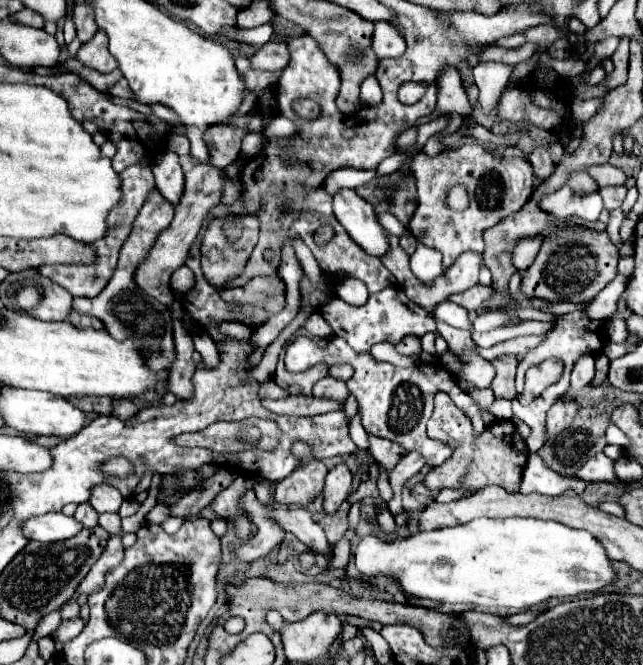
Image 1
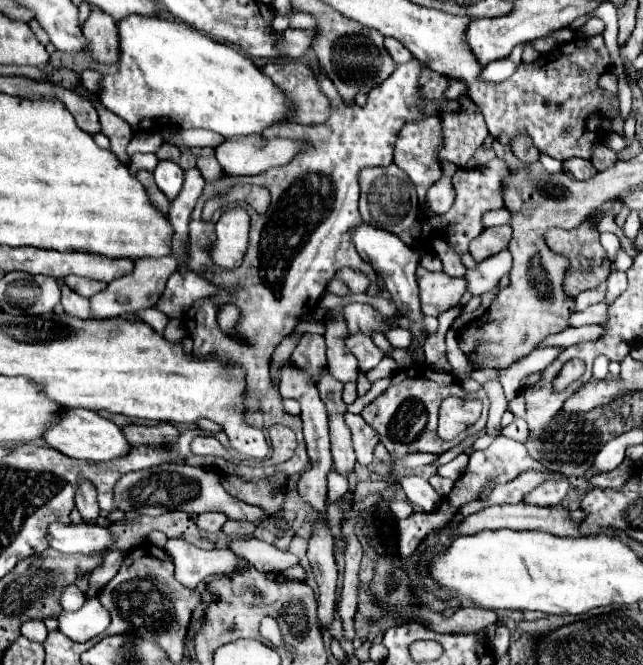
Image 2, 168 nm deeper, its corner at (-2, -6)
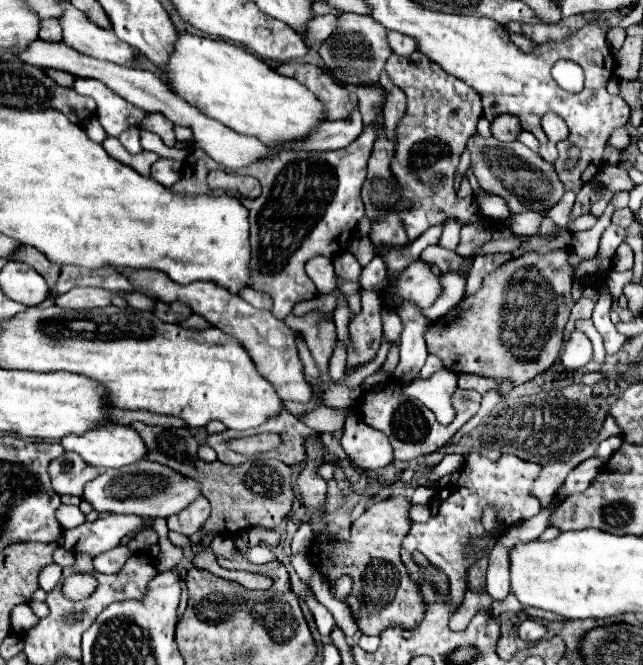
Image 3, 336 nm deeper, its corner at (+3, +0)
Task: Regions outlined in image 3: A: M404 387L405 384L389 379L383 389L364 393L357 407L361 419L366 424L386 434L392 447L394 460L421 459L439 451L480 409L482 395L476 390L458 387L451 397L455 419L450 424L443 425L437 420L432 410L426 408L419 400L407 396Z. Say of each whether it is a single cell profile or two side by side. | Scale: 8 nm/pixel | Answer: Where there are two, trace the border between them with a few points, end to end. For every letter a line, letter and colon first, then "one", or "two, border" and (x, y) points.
A: one

